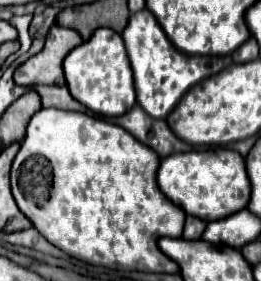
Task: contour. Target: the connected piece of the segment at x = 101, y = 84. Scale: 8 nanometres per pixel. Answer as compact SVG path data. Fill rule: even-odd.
M97 29L89 41L75 47L63 61L67 87L81 105L103 117L119 117L135 105L133 73L119 33L111 29Z

